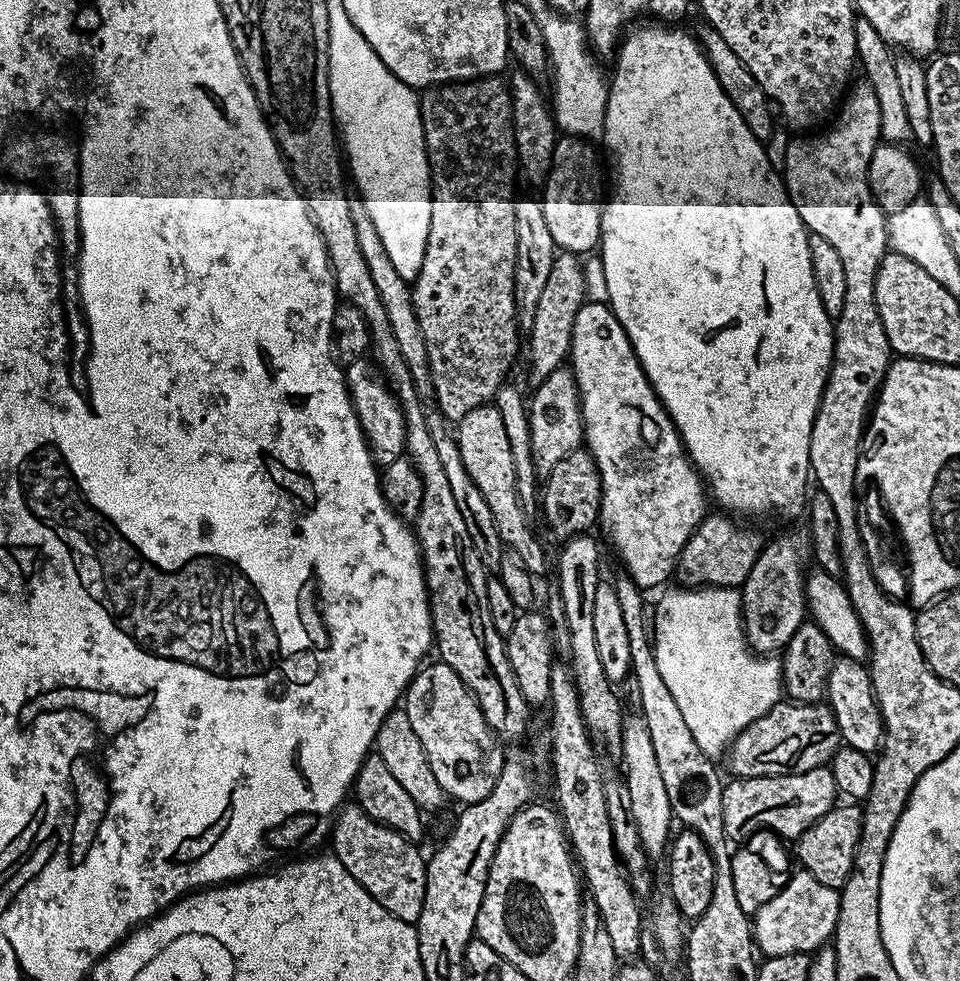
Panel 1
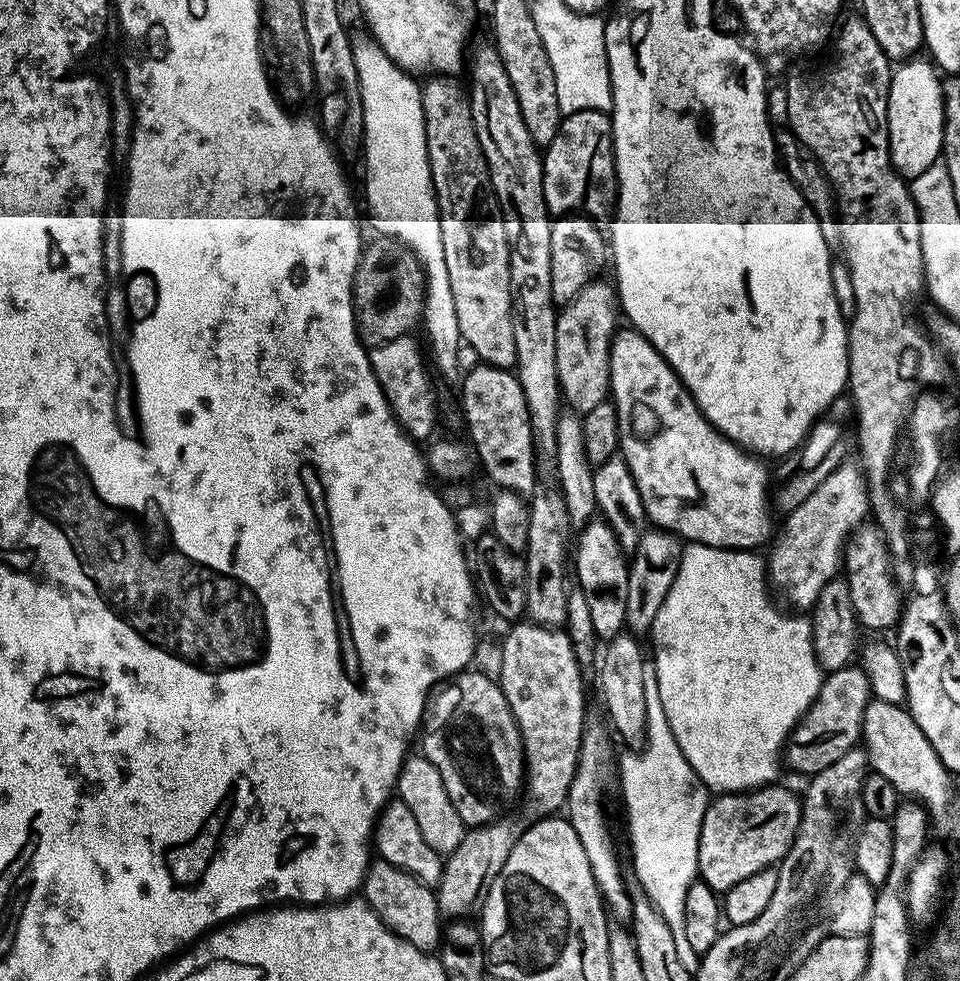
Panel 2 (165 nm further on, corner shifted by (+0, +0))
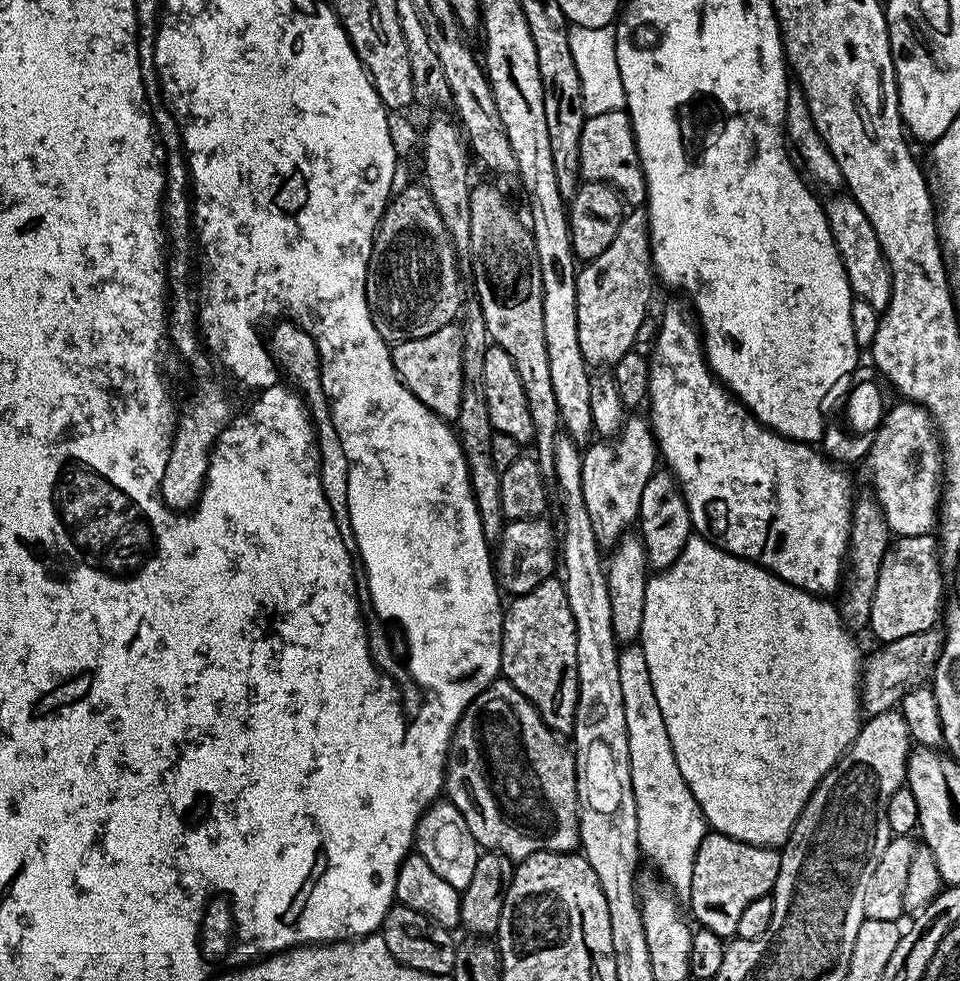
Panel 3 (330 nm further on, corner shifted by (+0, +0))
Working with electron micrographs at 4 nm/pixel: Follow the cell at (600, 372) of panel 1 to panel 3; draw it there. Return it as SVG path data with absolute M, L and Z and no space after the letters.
M680 304L666 305L664 317L659 317L648 361L650 382L646 409L659 455L663 463L665 460L669 464L665 465L680 483L686 498L693 529L731 556L753 560L803 592L821 598L835 593L846 571L848 535L852 529L851 478L823 451L816 449L815 452L811 443L790 440L764 427L708 369L701 333L689 320L684 317Z

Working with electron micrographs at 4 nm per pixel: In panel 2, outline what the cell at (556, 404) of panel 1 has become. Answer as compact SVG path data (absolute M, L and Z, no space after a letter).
M597 278L586 286L569 304L559 309L556 317L558 334L558 382L565 405L573 413L583 414L594 410L603 400L609 399L610 350L612 338L618 331L618 297L616 289L604 278Z

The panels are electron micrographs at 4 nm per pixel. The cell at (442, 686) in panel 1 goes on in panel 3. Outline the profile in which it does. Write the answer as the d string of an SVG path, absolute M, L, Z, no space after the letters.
M498 678L482 694L478 694L466 706L462 718L456 723L452 732L452 741L448 747L448 762L444 766L444 788L447 799L466 818L466 826L470 826L470 834L474 834L481 849L507 856L513 862L525 860L535 852L576 852L580 848L580 803L576 793L576 757L573 749L563 744L561 737L542 722L536 707L521 692L503 678Z

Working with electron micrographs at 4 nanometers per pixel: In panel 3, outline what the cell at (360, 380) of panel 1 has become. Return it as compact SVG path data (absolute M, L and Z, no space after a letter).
M453 322L426 334L426 338L410 338L391 345L392 361L396 376L441 420L455 422L458 418L458 406L462 404L462 346L464 333L459 323Z

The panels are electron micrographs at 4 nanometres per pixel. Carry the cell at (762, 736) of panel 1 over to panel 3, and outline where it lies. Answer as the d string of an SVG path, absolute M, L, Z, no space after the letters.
M936 630L922 634L906 634L906 638L898 638L889 644L880 644L877 652L869 660L867 657L862 664L860 699L863 711L868 716L891 712L907 692L927 685L932 671L936 669L943 645L943 635Z

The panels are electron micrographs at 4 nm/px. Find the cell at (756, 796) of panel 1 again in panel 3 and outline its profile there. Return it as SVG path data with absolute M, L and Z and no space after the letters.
M705 831L702 842L698 846L698 854L694 858L694 878L690 878L690 898L687 907L692 907L691 919L699 927L709 928L714 934L725 938L736 936L738 918L742 918L742 910L754 902L754 898L769 895L776 887L776 879L780 873L780 852L772 846L757 846L741 840L730 838L721 832Z

